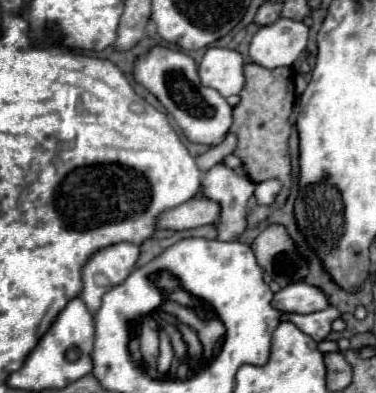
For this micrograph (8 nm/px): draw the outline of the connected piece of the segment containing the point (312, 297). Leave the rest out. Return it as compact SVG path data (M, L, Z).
M290 283L274 295L272 305L286 313L306 315L306 313L316 313L316 311L330 307L330 299L322 289L318 289L314 285Z

